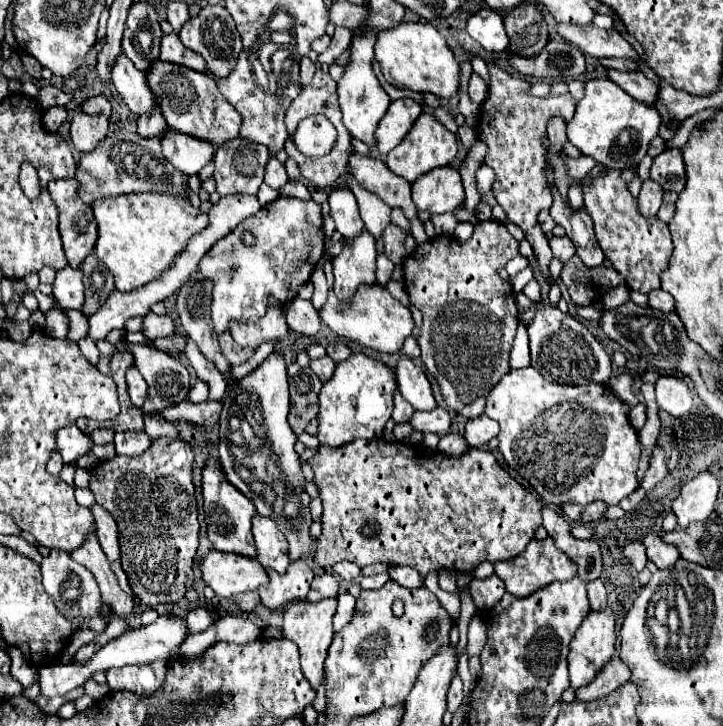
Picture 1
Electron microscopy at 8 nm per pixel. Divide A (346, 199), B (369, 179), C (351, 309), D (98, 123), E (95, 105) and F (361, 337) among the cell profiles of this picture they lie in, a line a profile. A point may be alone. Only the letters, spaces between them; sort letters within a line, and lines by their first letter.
A
B
C F
D
E

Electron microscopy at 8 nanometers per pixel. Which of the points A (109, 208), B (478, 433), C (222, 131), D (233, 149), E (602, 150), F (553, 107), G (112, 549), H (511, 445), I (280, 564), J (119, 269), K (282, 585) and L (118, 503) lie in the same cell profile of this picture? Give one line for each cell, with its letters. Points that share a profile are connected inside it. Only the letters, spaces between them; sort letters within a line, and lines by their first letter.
A J
B
C
D
E
F
G
H
I
K
L

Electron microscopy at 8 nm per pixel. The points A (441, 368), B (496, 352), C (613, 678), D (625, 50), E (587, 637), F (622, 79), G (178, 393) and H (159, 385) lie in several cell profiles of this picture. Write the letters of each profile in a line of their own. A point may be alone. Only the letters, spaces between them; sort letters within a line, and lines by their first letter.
A B
C
D
E
F
G H

